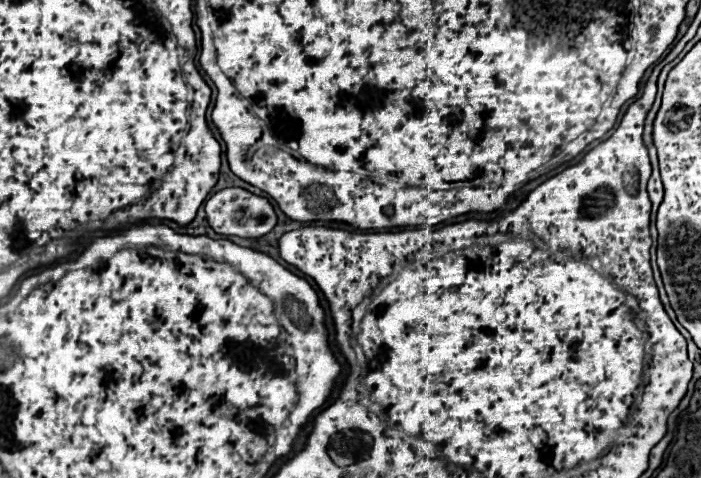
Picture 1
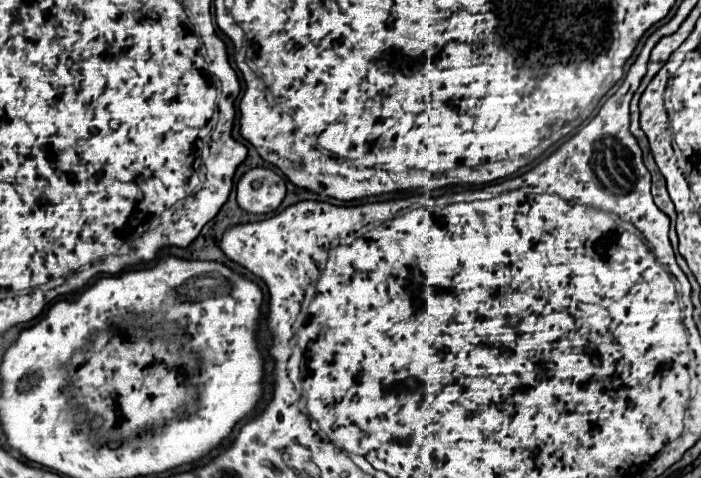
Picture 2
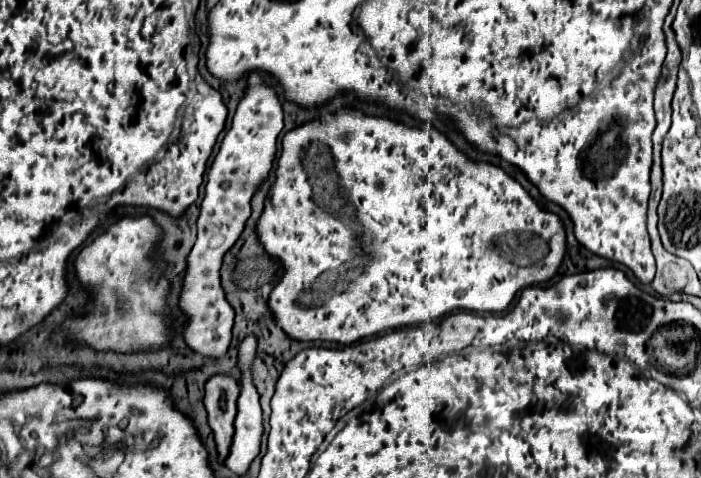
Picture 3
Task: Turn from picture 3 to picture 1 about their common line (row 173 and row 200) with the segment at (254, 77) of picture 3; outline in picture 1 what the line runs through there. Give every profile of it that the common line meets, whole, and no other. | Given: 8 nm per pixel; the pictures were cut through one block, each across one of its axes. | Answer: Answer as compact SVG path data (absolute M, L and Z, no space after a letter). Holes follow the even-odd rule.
M224 188L206 202L206 218L214 232L238 238L260 238L276 226L276 212L268 198L256 196L244 188Z

